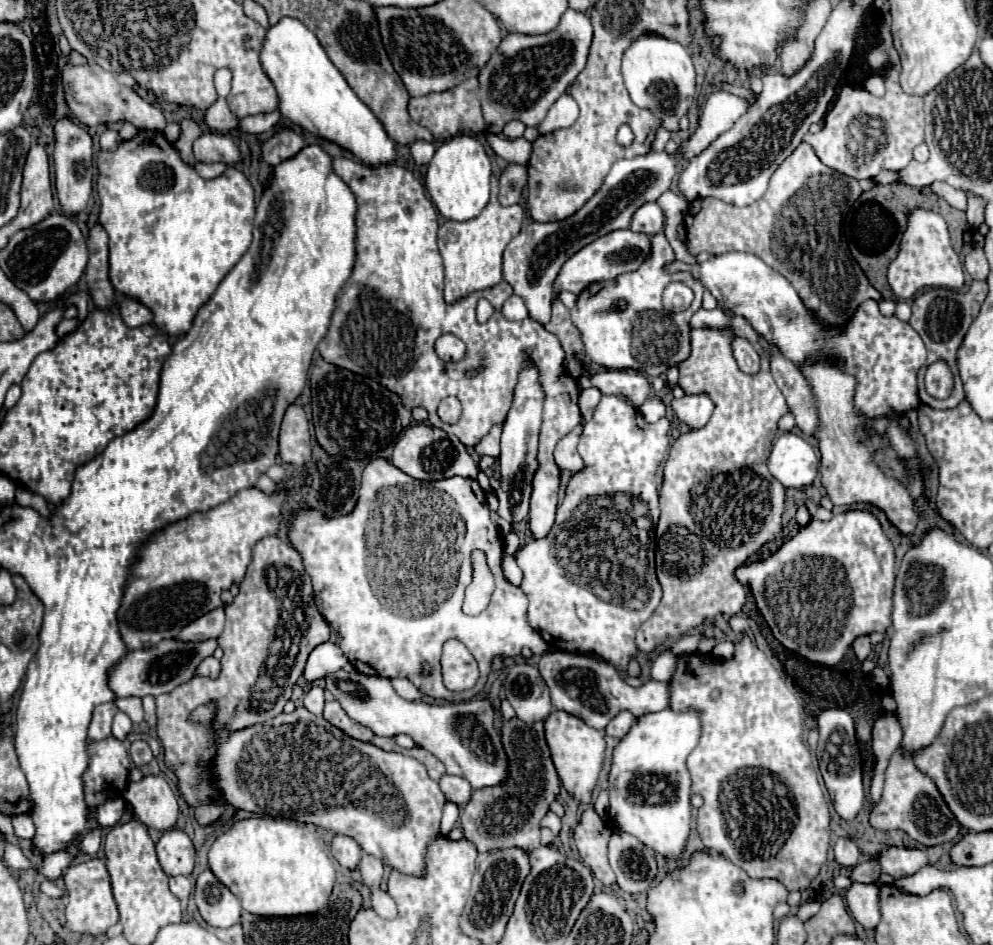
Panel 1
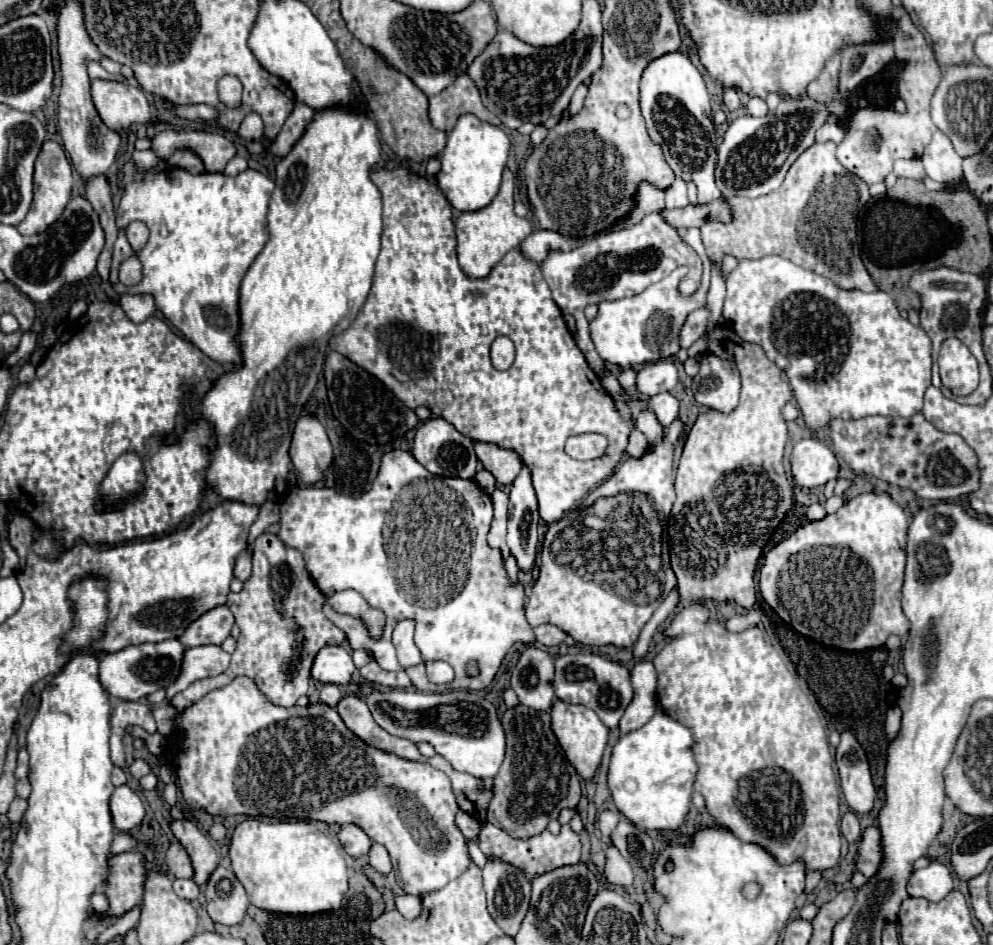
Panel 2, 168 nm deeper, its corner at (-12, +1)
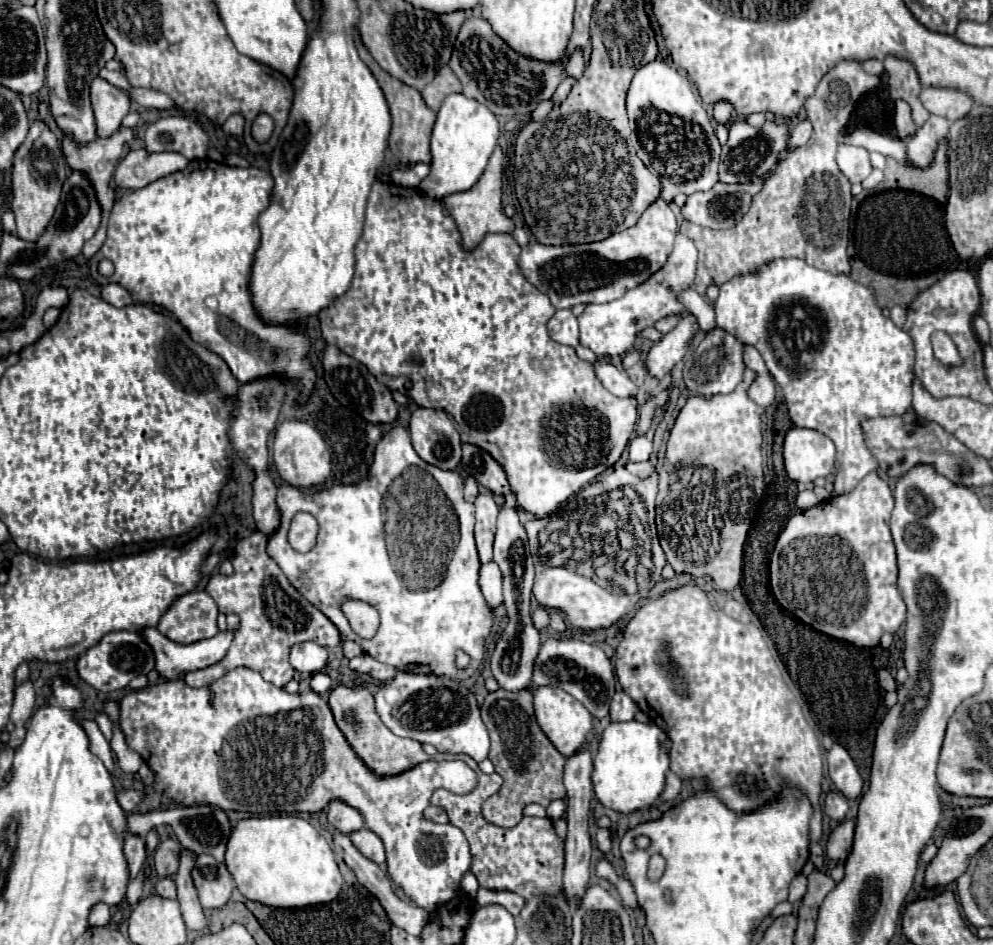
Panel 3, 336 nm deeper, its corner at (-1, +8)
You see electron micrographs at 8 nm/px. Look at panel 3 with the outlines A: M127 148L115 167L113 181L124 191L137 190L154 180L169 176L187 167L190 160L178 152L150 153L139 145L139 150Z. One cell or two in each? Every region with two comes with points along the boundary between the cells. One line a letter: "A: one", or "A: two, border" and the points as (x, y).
A: one

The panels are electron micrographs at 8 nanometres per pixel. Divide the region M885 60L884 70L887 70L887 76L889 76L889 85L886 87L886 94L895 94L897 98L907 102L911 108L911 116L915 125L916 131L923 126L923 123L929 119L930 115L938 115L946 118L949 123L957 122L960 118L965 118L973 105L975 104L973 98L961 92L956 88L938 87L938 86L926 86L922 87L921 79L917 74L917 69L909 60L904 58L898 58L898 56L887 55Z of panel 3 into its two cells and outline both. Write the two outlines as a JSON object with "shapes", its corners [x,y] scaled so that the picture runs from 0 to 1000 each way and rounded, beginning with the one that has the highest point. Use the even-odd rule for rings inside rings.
{"shapes":[[[[893,58],[890,74],[895,80],[895,90],[892,92],[892,99],[901,99],[903,104],[913,108],[917,114],[917,123],[922,139],[936,126],[937,119],[930,113],[925,106],[928,90],[923,73],[915,63],[904,61],[904,59]]],[[[945,91],[928,92],[925,106],[937,122],[953,125],[956,130],[972,125],[982,110],[973,97]]]]}

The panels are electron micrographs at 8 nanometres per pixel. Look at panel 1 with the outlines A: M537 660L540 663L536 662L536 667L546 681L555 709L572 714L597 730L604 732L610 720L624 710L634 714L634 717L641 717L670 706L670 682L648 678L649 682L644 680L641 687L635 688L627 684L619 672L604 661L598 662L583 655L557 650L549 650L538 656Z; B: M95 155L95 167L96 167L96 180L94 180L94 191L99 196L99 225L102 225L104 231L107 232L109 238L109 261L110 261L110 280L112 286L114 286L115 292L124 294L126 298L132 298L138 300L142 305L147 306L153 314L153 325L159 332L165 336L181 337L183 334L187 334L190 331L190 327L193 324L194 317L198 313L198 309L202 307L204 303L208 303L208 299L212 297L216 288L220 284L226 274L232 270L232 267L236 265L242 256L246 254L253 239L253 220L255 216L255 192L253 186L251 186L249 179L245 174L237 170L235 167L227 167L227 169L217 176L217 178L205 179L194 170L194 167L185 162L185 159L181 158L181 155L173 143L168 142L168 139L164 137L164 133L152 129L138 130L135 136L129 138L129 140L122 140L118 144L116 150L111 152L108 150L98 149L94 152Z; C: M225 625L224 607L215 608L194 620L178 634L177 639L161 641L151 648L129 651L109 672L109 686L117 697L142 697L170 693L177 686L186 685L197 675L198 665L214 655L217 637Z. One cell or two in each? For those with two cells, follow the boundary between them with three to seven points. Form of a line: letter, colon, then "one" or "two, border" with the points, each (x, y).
A: one
B: one
C: two, border (176, 639), (184, 641), (199, 641), (210, 637), (216, 639)

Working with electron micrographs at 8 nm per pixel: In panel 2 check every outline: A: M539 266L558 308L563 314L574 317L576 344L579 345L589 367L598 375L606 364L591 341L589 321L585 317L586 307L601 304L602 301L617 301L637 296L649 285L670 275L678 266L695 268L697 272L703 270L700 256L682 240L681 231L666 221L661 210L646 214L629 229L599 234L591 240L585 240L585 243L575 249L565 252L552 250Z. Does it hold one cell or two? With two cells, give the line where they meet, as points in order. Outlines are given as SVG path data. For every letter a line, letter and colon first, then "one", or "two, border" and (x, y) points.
A: one

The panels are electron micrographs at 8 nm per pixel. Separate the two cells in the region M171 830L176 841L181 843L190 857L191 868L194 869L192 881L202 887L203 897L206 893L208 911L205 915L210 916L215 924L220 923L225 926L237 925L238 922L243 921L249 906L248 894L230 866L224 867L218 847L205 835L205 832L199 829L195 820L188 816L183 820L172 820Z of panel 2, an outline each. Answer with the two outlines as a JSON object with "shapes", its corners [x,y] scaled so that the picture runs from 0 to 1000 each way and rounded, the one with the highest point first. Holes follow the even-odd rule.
{"shapes":[[[[189,863],[184,868],[173,868],[172,878],[177,890],[182,892],[191,907],[192,919],[195,920],[193,932],[205,939],[211,925],[224,911],[220,896],[200,877],[196,868]]],[[[222,912],[221,917],[211,925],[208,935],[203,939],[203,947],[209,956],[209,964],[217,978],[239,979],[249,967],[251,950],[232,916]]]]}

